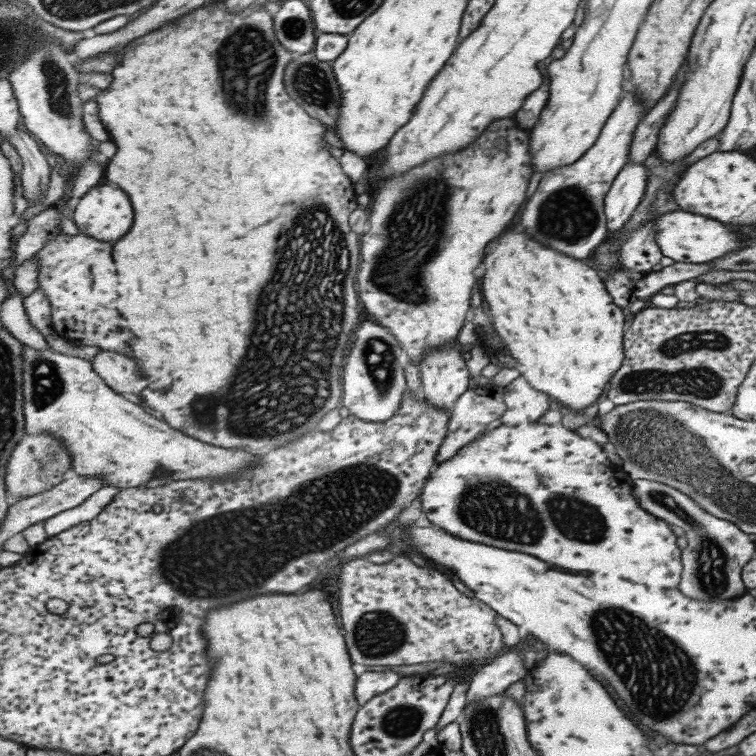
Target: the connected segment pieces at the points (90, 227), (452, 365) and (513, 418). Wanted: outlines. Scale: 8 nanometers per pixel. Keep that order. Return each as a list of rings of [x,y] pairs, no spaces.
[[[111,186],[93,188],[80,199],[74,221],[81,231],[99,241],[121,240],[135,222],[129,196]]]
[[[454,344],[429,350],[419,366],[425,392],[423,397],[435,408],[451,411],[457,400],[469,390],[471,374],[467,370],[467,359]]]
[[[524,375],[507,384],[505,390],[505,402],[509,410],[505,412],[501,421],[509,426],[537,423],[549,410],[553,401],[549,394],[533,388],[533,384],[529,384]]]

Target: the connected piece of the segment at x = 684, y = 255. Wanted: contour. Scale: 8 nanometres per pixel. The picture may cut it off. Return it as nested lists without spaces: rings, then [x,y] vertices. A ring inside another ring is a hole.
[[[681,210],[659,216],[655,228],[657,228],[655,242],[657,242],[657,246],[661,246],[661,254],[671,258],[673,262],[707,264],[707,262],[713,262],[715,258],[721,258],[721,256],[729,254],[729,252],[739,252],[741,248],[745,248],[741,244],[743,236],[729,230],[721,222],[709,220],[705,216],[681,212]]]

